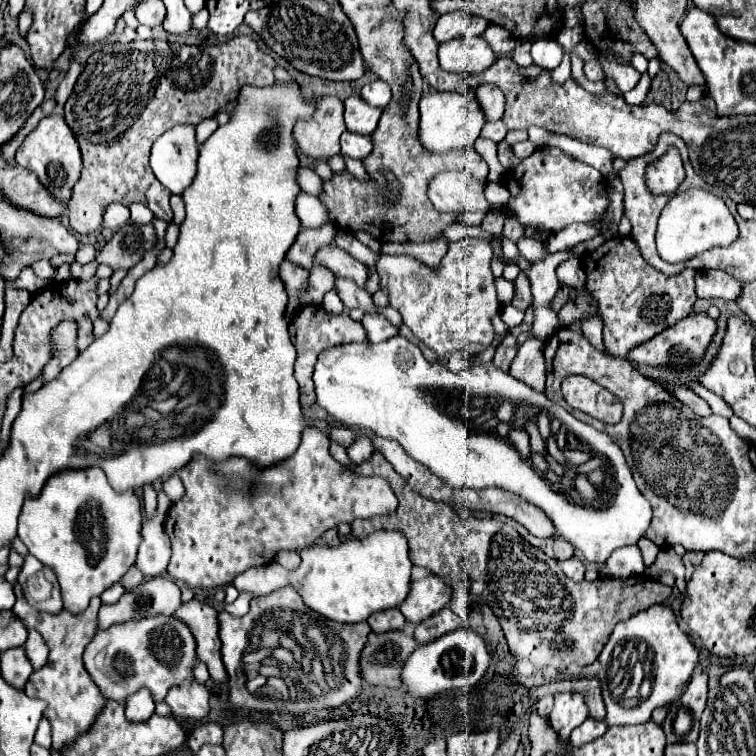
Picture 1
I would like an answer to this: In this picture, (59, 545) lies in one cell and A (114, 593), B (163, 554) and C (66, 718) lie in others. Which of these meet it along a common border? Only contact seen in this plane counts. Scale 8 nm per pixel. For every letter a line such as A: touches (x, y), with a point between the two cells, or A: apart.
A: touches (109, 587)
B: touches (140, 542)
C: touches (84, 610)

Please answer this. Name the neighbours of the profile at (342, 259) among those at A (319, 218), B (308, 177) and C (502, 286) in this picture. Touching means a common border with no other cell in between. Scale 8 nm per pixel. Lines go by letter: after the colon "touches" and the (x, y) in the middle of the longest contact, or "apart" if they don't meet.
A: apart
B: apart
C: apart

